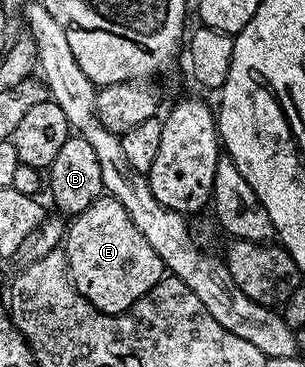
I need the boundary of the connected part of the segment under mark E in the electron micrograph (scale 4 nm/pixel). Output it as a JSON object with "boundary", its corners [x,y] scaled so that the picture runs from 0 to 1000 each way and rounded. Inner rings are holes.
{"boundary":[[[341,529],[292,569],[230,599],[213,629],[213,681],[220,687],[220,741],[233,749],[233,771],[266,798],[266,809],[292,817],[318,845],[351,858],[393,858],[420,847],[502,777],[515,777],[541,755],[541,730],[528,700],[475,646],[462,646],[462,624],[436,613],[436,591],[410,580],[410,559],[357,529]]]}

